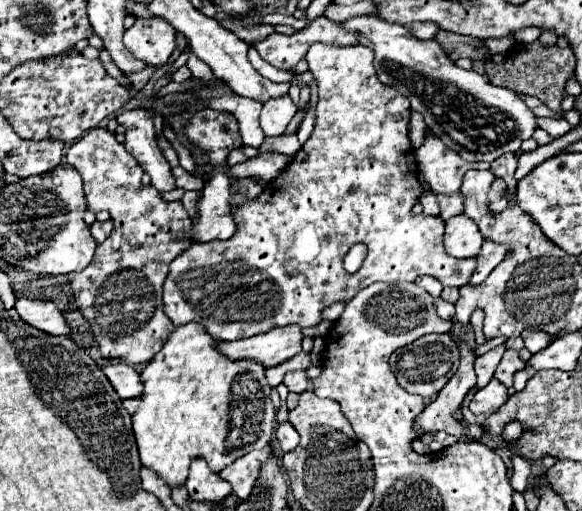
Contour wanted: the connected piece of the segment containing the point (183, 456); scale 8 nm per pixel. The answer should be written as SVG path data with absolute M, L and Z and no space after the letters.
M198 322L176 326L166 338L162 350L156 352L140 372L144 392L140 398L140 408L136 414L132 414L132 430L136 436L140 462L156 470L168 482L168 486L180 486L188 478L190 460L196 456L206 458L210 470L220 472L236 458L268 446L276 426L276 408L270 402L272 386L266 382L264 372L266 368L256 360L226 358L216 348L216 338L212 338Z

